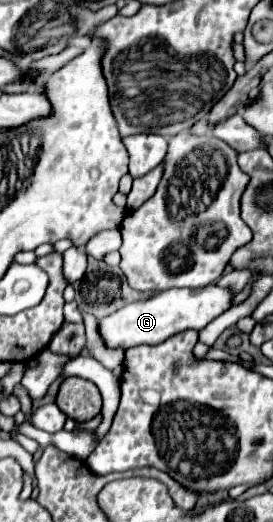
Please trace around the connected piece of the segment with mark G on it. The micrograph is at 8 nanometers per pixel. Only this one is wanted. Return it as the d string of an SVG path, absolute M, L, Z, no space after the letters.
M208 284L204 288L172 288L158 292L146 300L130 302L114 314L100 320L100 334L110 348L132 348L138 344L160 344L166 338L184 332L184 330L202 330L216 316L226 312L232 306L234 294L230 288L220 288Z

